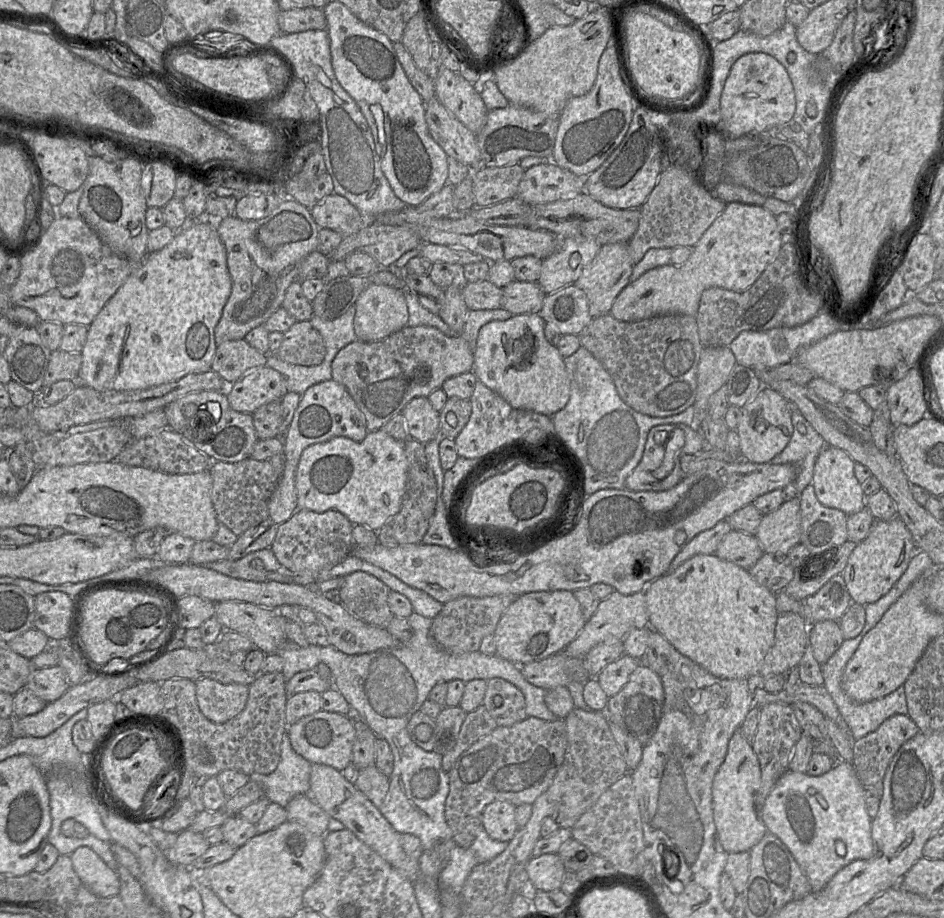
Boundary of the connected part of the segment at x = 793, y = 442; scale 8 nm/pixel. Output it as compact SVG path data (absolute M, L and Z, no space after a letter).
M792 412L793 434L787 446L770 464L791 463L798 467L798 476L788 491L789 496L799 496L811 484L816 459L827 445L823 437L813 428L800 412Z

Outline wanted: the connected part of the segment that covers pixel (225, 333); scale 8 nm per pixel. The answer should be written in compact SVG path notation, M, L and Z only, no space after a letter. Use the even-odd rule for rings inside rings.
M290 198L281 199L269 215L259 220L242 220L233 215L215 222L227 251L232 281L231 294L214 329L217 346L224 341L243 339L282 305L287 288L299 279L302 260L318 249L320 228L310 209Z

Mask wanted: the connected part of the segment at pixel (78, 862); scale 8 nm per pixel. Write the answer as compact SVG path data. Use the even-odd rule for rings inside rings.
M78 847L69 857L73 870L93 894L103 898L119 894L119 877L91 848Z

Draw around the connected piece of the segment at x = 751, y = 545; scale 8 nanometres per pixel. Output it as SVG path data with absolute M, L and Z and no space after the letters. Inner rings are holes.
M733 529L723 537L715 551L719 558L746 570L752 568L763 554L755 535Z

